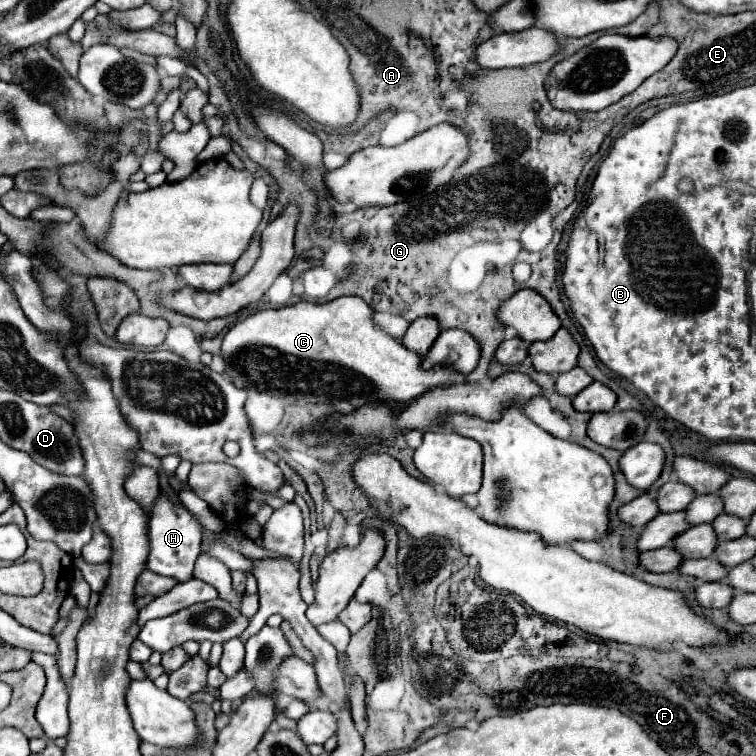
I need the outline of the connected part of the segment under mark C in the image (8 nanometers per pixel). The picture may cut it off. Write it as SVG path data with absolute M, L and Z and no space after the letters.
M338 297L330 303L322 303L322 305L316 305L316 303L296 303L296 305L290 305L290 307L282 307L282 309L264 309L264 311L258 311L250 317L246 317L244 321L240 321L238 325L234 325L226 335L224 335L224 343L222 343L222 357L226 359L226 363L230 365L230 373L236 373L238 379L242 379L246 383L246 389L256 389L256 391L264 391L264 393L270 393L270 395L292 395L296 399L314 399L314 403L326 403L326 405L332 405L340 411L346 411L346 413L352 413L354 409L360 409L364 405L386 405L390 407L390 411L394 415L398 415L402 411L402 407L406 407L408 403L416 401L420 395L424 395L426 391L432 391L436 387L444 387L444 385L452 385L460 379L460 373L456 373L456 369L446 369L444 365L434 365L432 369L424 369L422 367L422 361L424 357L410 351L408 347L404 347L398 339L394 339L392 335L388 335L384 329L380 329L374 321L374 309L370 305L366 305L364 299L360 297Z

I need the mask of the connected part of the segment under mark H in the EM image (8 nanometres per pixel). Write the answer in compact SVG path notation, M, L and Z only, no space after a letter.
M160 491L152 515L150 515L150 557L148 569L166 577L174 577L179 582L186 582L193 577L194 561L200 555L204 525L200 519L190 513L184 505L176 505L168 499L164 491Z

